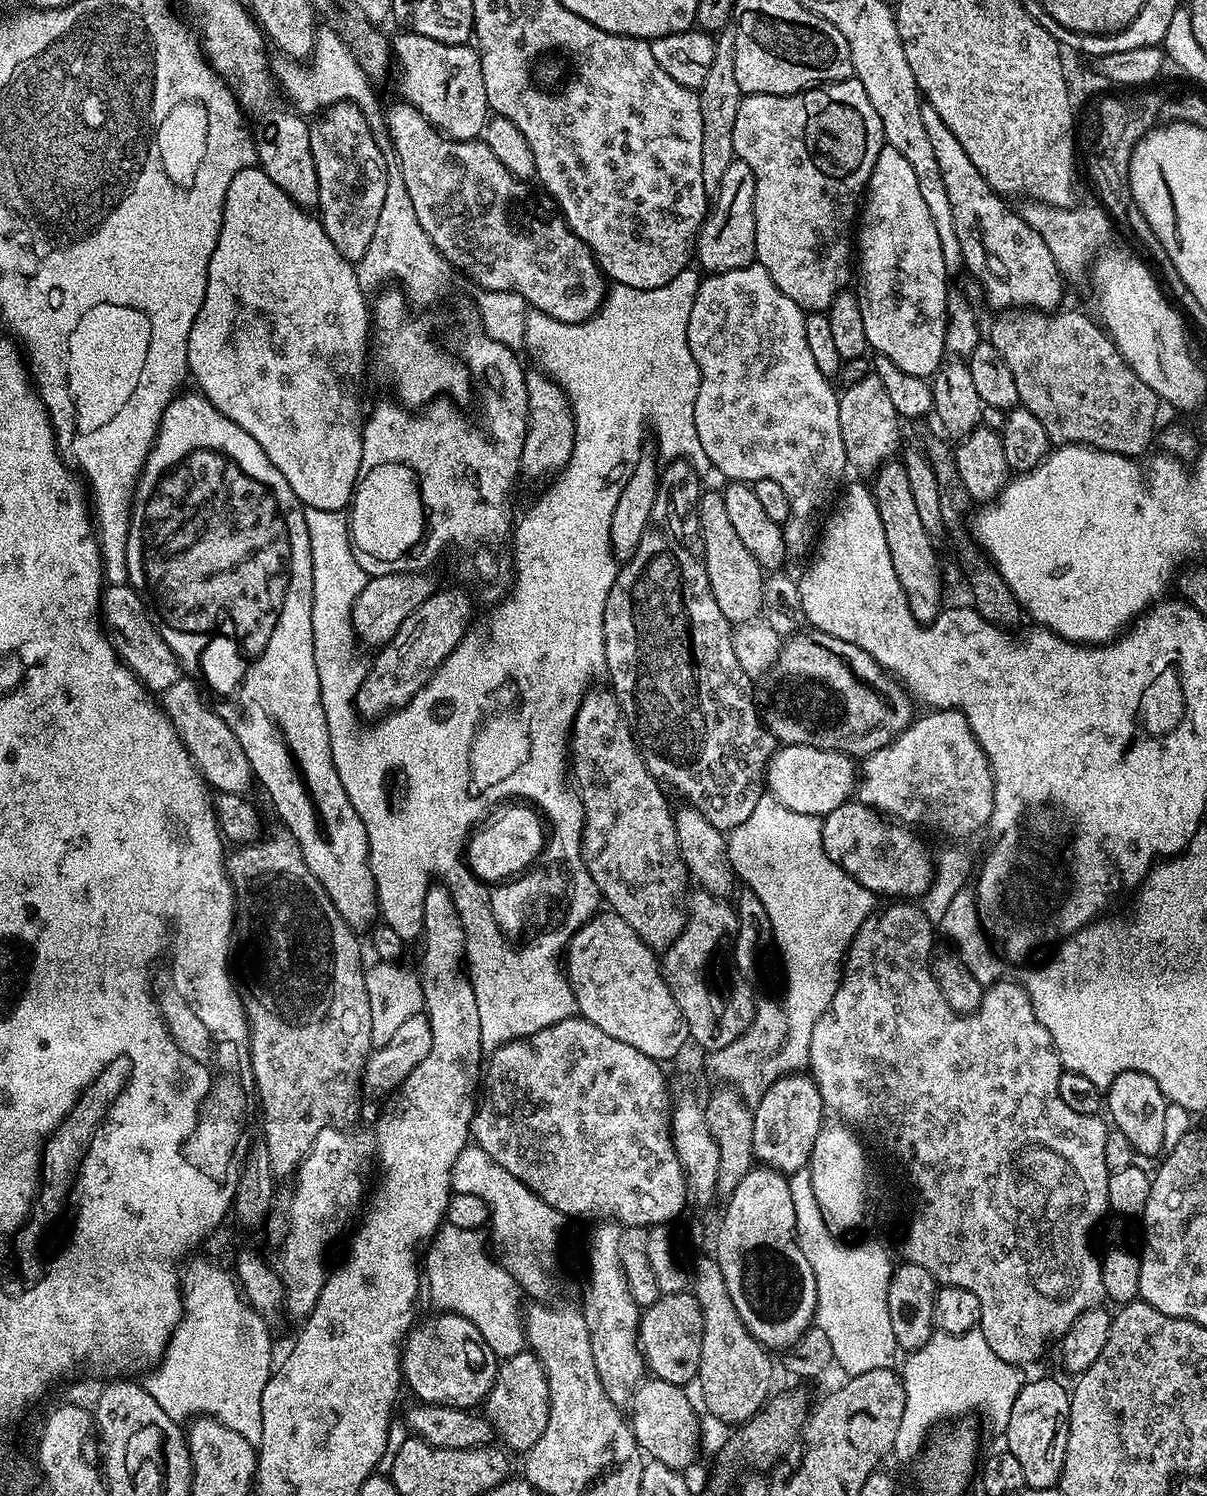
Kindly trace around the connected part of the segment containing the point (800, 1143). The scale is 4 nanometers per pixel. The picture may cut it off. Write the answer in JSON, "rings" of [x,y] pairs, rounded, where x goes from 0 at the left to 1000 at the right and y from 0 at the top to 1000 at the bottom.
{"rings":[[[657,718],[645,721],[635,729],[623,743],[625,766],[623,772],[632,780],[655,785],[665,783],[673,773],[673,766],[684,748],[684,741],[672,719]]]}

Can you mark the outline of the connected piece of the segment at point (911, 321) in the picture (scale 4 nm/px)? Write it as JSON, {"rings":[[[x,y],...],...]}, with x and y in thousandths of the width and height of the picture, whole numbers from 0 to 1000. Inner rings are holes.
{"rings":[[[735,98],[727,103],[727,108],[724,108],[714,134],[714,141],[711,144],[711,171],[711,187],[713,184],[716,189],[711,193],[711,200],[720,233],[737,239],[751,250],[765,253],[775,251],[784,238],[782,227],[785,217],[787,182],[780,170],[780,162],[777,162],[774,146],[771,146],[771,140],[761,128],[761,118],[754,108],[751,108],[744,100]]]}

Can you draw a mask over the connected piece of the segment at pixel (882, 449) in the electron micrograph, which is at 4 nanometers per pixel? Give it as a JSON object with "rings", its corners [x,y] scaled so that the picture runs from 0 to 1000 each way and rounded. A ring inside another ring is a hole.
{"rings":[[[723,250],[714,253],[714,255],[702,257],[698,261],[700,262],[697,261],[694,265],[694,285],[698,285],[698,298],[701,298],[701,306],[707,314],[709,312],[713,316],[725,316],[740,307],[746,299],[747,280],[742,275],[731,255]]]}

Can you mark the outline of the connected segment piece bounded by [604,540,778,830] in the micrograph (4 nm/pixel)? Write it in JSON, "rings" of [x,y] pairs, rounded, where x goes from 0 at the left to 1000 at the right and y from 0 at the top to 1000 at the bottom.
{"rings":[[[530,361],[525,370],[513,378],[510,387],[507,388],[507,394],[502,400],[502,408],[500,408],[500,446],[502,452],[507,454],[505,462],[511,469],[514,470],[514,476],[517,478],[521,489],[524,489],[524,495],[536,503],[534,505],[534,511],[540,519],[548,525],[553,525],[554,524],[567,534],[564,535],[568,538],[581,543],[588,552],[597,555],[606,555],[608,552],[615,552],[615,549],[618,549],[618,547],[621,547],[621,544],[625,544],[625,539],[628,539],[631,527],[635,524],[635,514],[638,507],[643,503],[645,495],[634,487],[624,463],[623,465],[620,463],[621,453],[616,449],[615,445],[611,444],[611,441],[609,439],[608,432],[606,431],[607,420],[605,419],[605,415],[598,410],[598,408],[595,408],[595,402],[592,402],[592,394],[585,396],[585,393],[580,393],[582,390],[578,390],[578,392],[572,392],[572,394],[575,394],[575,396],[522,396],[522,393],[525,390],[529,390],[527,386],[530,386],[530,385],[527,385],[529,384],[527,381],[529,381],[529,377],[534,373],[534,366],[535,366],[535,364]]]}

